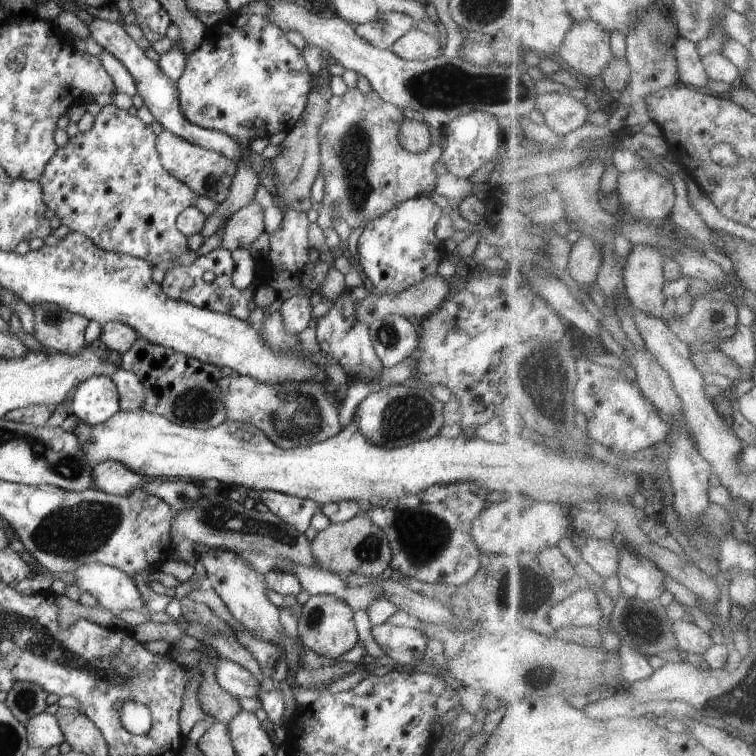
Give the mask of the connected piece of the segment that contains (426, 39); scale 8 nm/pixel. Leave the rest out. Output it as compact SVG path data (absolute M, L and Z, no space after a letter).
M413 28L387 50L408 61L426 61L443 55L444 37L433 37Z

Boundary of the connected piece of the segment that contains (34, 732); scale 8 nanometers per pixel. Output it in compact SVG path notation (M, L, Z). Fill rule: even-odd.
M45 711L30 718L25 728L28 745L33 748L47 751L54 746L60 747L65 740L55 716Z

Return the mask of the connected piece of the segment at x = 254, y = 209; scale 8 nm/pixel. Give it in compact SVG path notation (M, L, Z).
M252 201L227 220L221 247L230 252L238 248L250 249L250 246L264 232L264 210L258 202Z

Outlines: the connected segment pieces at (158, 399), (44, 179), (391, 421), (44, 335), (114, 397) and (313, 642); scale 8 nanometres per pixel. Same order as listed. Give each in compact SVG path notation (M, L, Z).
M138 338L121 358L123 370L134 372L146 390L143 410L164 416L167 420L188 428L207 430L226 421L226 408L218 392L220 368L186 354Z
M113 103L104 106L104 108L100 110L100 114L96 116L90 130L88 130L88 132L78 132L74 138L68 138L64 146L57 147L56 153L50 158L50 162L46 164L46 168L42 170L42 176L38 178L37 182L40 184L40 188L42 188L44 204L55 211L62 225L67 226L71 232L77 231L83 236L88 236L98 248L102 248L104 251L113 251L134 258L140 258L146 260L146 262L153 267L189 252L188 237L178 231L178 228L176 228L176 220L186 208L193 206L192 204L194 204L196 194L192 192L186 184L183 184L180 180L171 176L162 167L160 154L158 154L158 148L156 148L157 140L158 136L156 136L151 126L145 124L137 115L132 116L128 111L120 110L120 108L117 108Z
M403 384L384 387L378 392L368 394L356 409L356 426L370 444L382 446L382 448L400 448L419 441L429 440L439 436L438 431L444 425L443 407L445 404L434 398L428 389L410 388Z
M56 304L32 306L35 338L38 343L60 354L78 354L87 344L85 331L89 321L70 314Z
M92 376L76 388L71 415L85 424L95 426L110 419L120 409L120 396L110 376Z
M309 596L308 602L300 606L298 614L298 631L302 643L320 656L336 659L360 644L354 622L355 612L336 596Z

